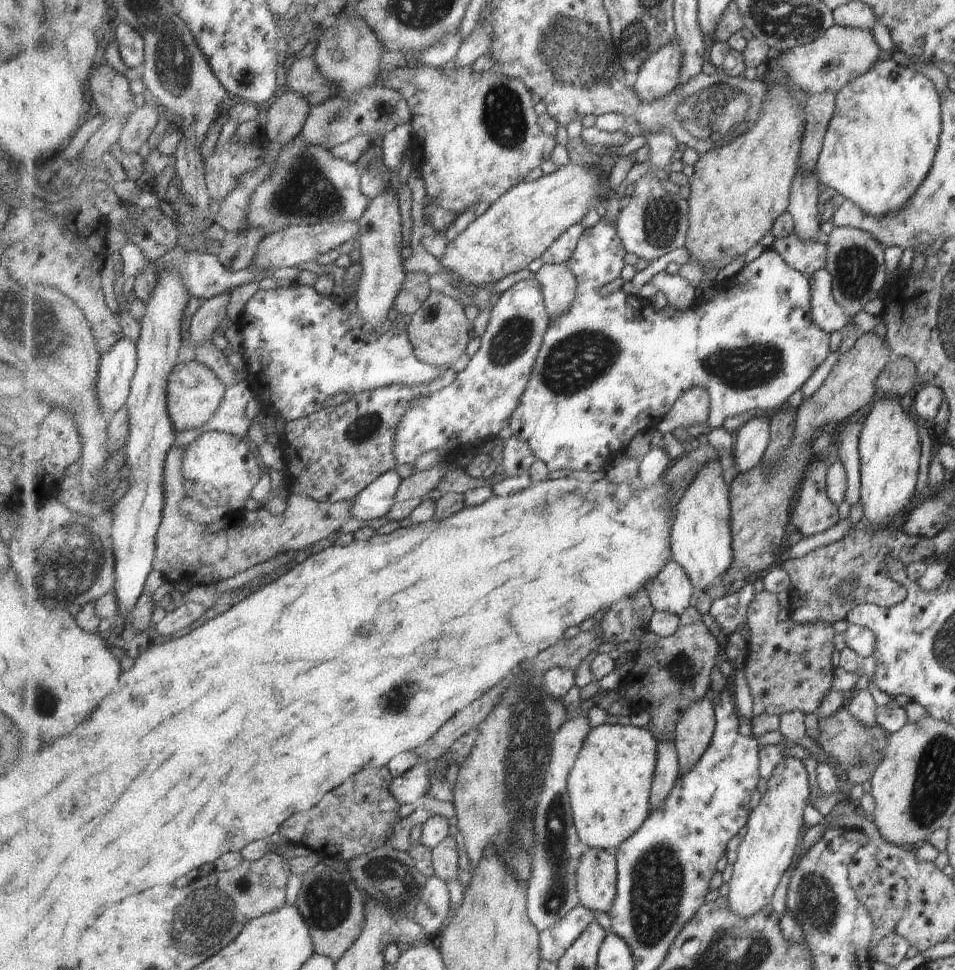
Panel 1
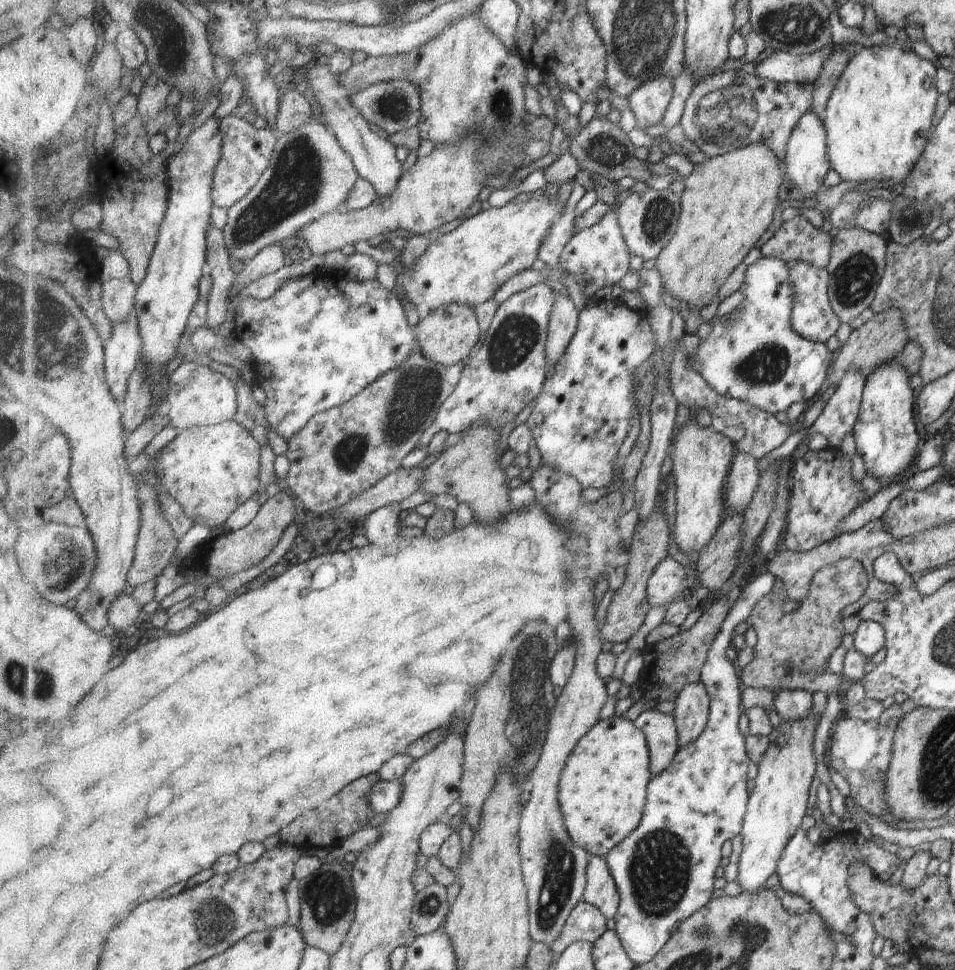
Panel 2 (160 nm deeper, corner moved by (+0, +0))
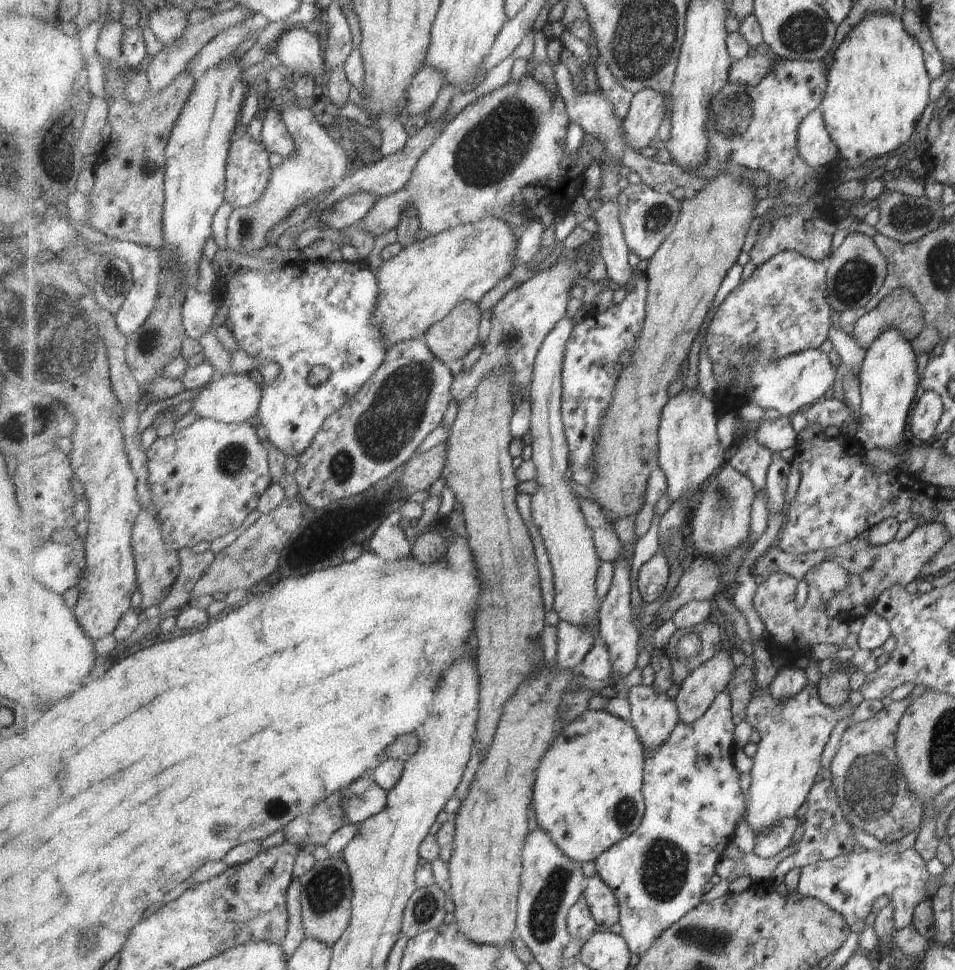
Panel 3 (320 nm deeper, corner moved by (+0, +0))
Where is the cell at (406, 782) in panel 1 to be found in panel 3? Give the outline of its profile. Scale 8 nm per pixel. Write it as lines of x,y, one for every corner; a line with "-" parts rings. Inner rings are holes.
363,776
342,791
343,814
349,823
359,825
385,808
388,794
372,776

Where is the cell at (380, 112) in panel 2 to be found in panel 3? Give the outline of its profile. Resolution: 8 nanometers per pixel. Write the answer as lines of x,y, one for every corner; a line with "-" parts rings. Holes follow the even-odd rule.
433,65
423,67
409,87
408,106
402,111
401,116
406,119
408,116
429,110
437,102
439,92
446,84
445,78
446,76

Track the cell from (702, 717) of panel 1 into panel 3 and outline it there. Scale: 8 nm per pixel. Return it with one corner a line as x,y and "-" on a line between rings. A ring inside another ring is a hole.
721,649
712,659
692,670
682,682
675,701
684,723
694,724
703,718
715,699
727,690
736,669
731,656
735,651

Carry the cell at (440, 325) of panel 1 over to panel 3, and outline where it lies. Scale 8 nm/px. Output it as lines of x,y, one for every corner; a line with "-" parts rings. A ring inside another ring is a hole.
476,302
456,306
441,322
423,336
431,352
444,363
465,358
479,342
479,324
483,311

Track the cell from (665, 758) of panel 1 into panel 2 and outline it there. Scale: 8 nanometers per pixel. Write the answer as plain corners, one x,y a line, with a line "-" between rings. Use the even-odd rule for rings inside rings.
647,709
633,720
633,724
646,734
652,772
662,773
669,768
680,747
674,712
663,713
661,710

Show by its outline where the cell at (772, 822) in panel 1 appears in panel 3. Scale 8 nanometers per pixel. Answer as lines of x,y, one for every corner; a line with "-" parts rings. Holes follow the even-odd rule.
812,683
805,686
801,693
783,700
775,698
770,687
754,687
745,720
760,734
760,742
751,768
745,820
756,836
757,833
770,829
777,821
799,816
804,812
805,802
816,783
819,754
823,750
825,738
831,726
845,714
848,703
839,710
823,706
815,696
816,686

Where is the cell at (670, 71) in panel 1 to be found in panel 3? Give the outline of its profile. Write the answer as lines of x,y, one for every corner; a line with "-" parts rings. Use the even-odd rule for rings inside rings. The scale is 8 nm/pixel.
653,89
634,93
629,114
622,126
625,144
633,150
645,150
657,139
657,132
665,120
666,110
660,93

